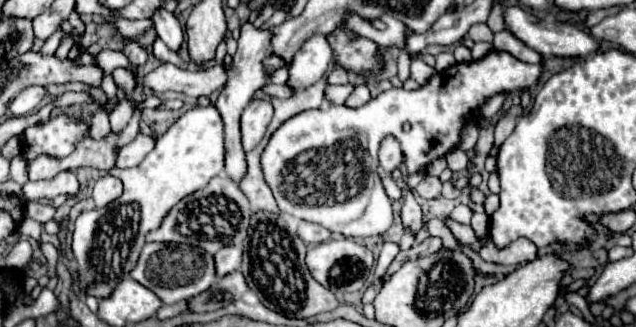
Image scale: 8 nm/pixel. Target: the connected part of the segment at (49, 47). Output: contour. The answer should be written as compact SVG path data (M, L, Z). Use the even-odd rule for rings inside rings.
M58 30L54 36L50 36L50 38L44 42L44 46L40 48L40 54L54 54L56 48L60 46L60 40L62 40L62 30Z

